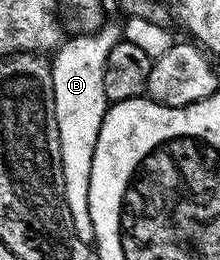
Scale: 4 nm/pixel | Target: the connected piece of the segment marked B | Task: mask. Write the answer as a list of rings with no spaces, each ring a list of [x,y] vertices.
[[[107,21],[96,31],[79,33],[76,36],[76,39],[68,38],[50,60],[53,105],[61,145],[65,201],[73,217],[73,229],[79,234],[81,241],[94,244],[95,230],[89,217],[89,177],[93,169],[93,153],[97,137],[101,133],[101,121],[109,106],[105,97],[105,61],[113,45],[124,42],[123,23]]]

